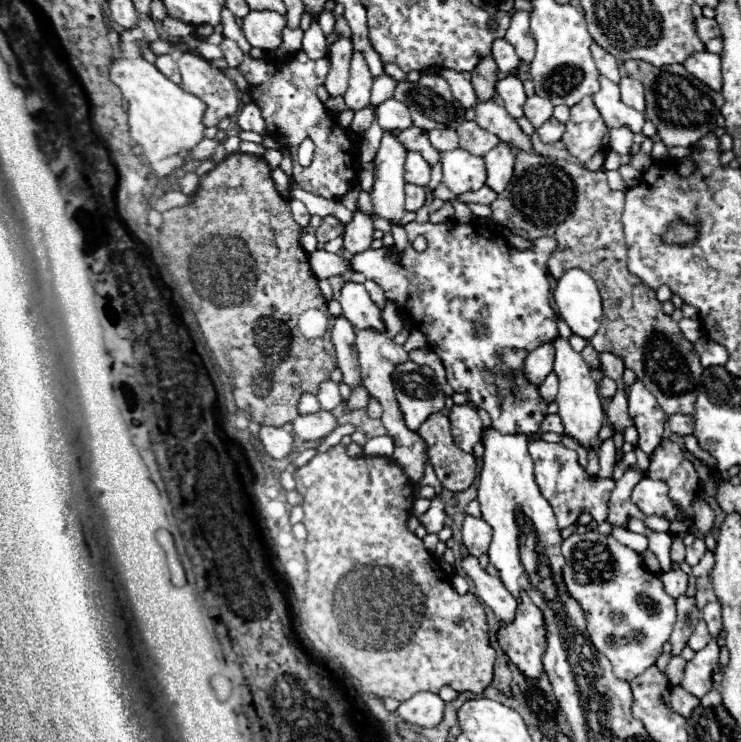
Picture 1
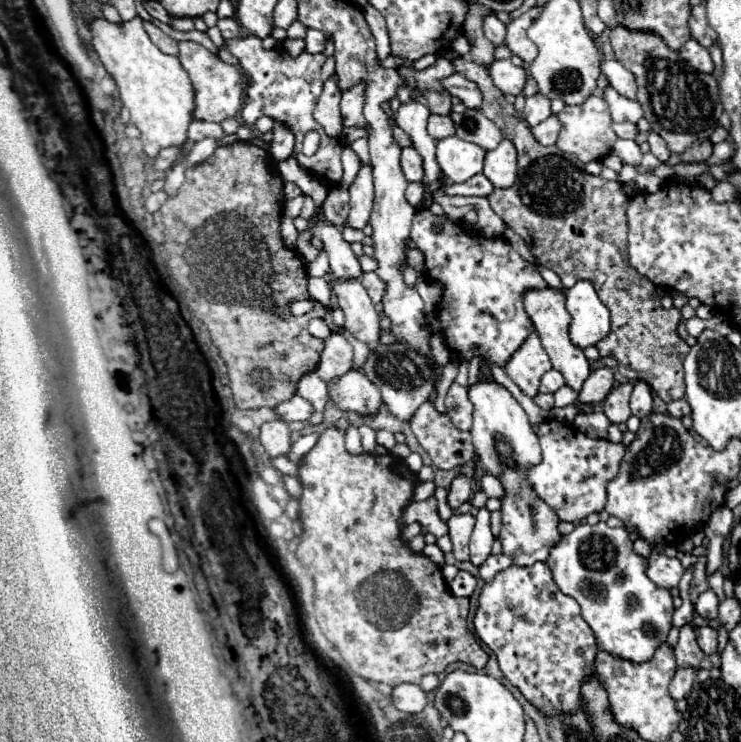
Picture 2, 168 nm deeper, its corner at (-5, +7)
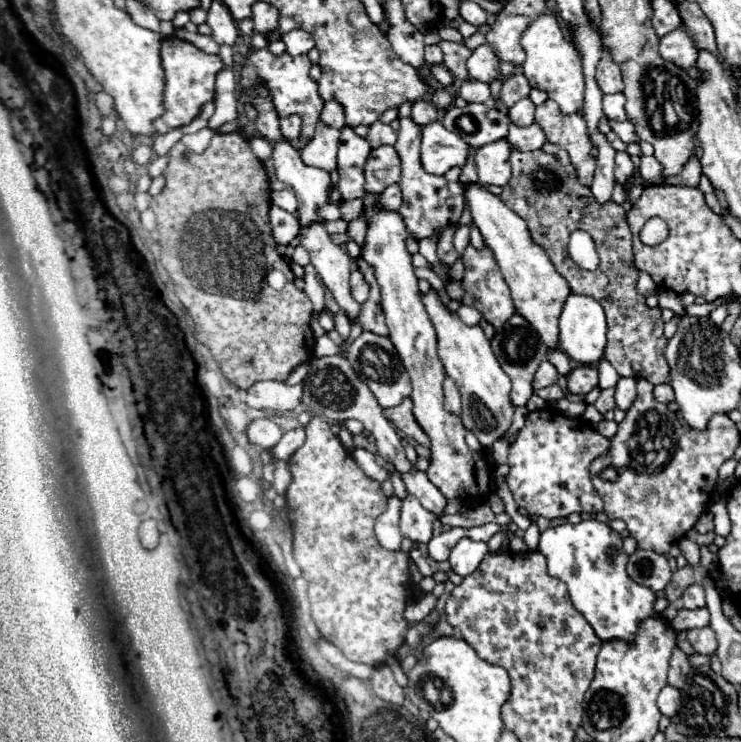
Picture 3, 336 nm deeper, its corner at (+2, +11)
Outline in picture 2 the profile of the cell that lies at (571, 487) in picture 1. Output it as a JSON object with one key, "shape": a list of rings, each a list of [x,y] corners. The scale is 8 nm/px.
{"shape":[[[544,421],[538,427],[542,463],[528,471],[540,499],[556,509],[560,521],[578,523],[590,513],[600,513],[606,505],[606,481],[618,475],[626,449],[606,439],[590,439],[580,431],[558,421]]]}

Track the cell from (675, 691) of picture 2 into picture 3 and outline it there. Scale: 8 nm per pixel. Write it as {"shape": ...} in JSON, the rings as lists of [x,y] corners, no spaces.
{"shape":[[[671,685],[663,687],[663,691],[659,693],[659,699],[657,699],[659,711],[665,717],[673,717],[675,711],[677,711],[677,705],[679,705],[679,691],[675,687],[671,687]]]}

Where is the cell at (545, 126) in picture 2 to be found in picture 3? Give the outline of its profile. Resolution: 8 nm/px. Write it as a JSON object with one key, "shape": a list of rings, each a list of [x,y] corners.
{"shape":[[[533,123],[533,125],[529,125],[529,127],[511,125],[511,127],[509,127],[509,135],[505,137],[505,141],[509,143],[511,149],[535,151],[535,149],[541,149],[547,139],[545,139],[545,133]]]}

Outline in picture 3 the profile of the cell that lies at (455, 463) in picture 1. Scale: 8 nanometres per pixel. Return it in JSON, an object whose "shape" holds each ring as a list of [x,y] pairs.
{"shape":[[[405,397],[397,407],[391,407],[391,409],[385,409],[383,415],[395,425],[395,429],[399,429],[403,435],[407,437],[413,437],[417,443],[429,447],[429,439],[427,435],[423,433],[423,429],[417,425],[415,417],[413,417],[413,403],[409,397]]]}

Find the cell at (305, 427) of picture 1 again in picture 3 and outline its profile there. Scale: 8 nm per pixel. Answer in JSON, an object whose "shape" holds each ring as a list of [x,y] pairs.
{"shape":[[[257,381],[245,391],[245,403],[255,409],[287,413],[301,403],[303,385],[287,385],[281,381]]]}

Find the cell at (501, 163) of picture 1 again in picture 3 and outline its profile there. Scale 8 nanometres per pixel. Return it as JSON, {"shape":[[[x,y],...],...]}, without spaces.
{"shape":[[[505,139],[485,145],[485,147],[479,147],[475,153],[479,183],[507,185],[507,181],[511,179],[509,155],[511,155],[511,149]]]}

